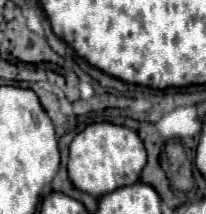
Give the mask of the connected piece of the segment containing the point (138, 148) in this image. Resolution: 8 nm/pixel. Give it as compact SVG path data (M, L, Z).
M95 122L81 130L69 146L69 180L83 192L99 198L121 186L139 182L139 174L147 162L145 146L135 130L111 122Z

